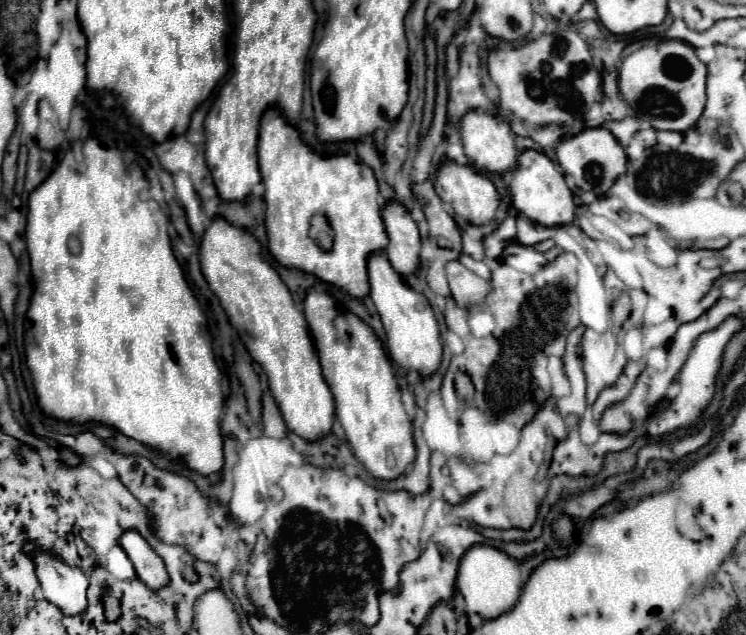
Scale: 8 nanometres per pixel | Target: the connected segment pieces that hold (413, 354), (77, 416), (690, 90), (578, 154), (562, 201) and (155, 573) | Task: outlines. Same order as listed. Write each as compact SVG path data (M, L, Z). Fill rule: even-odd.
M383 252L371 254L367 268L371 284L369 296L381 316L391 360L403 370L415 370L423 376L435 372L441 362L443 348L439 342L439 326L427 298L409 284L403 284L403 278L391 268L391 262L385 258Z
M89 136L81 146L83 160L75 158L73 150L67 150L65 156L57 162L55 170L31 192L29 196L29 214L27 214L27 230L25 230L26 251L30 258L31 276L33 276L33 294L29 300L26 318L31 322L31 340L27 344L27 366L33 374L35 392L39 398L39 406L59 420L69 422L89 422L97 420L101 424L113 426L129 438L135 438L147 446L159 448L171 458L183 458L191 470L207 476L211 482L219 478L223 466L223 438L219 432L219 420L223 412L223 392L221 392L221 372L213 360L211 338L205 332L207 318L201 312L183 270L173 256L171 240L167 234L167 216L157 200L143 200L139 194L149 190L149 182L137 162L125 164L123 152L119 148L105 148L97 142L97 138Z
M665 40L657 46L643 46L629 54L619 68L619 92L623 100L633 108L639 120L649 122L655 130L685 132L693 128L705 108L705 76L707 66L697 58L695 48L681 40Z
M605 126L587 128L575 136L563 138L557 144L555 154L563 172L573 176L577 188L589 190L597 196L603 196L613 186L613 182L625 172L625 164L627 164L627 154L623 146L615 140L615 136Z
M523 150L519 154L517 168L513 170L513 180L509 184L513 206L523 212L529 220L543 226L561 226L575 218L575 202L573 192L567 188L559 166L549 160L543 152Z
M131 528L131 530L123 532L119 542L121 542L121 548L125 550L125 554L129 556L129 560L133 562L137 576L151 590L159 590L161 586L165 586L169 582L163 560L159 558L159 554L147 544L147 540L137 530Z

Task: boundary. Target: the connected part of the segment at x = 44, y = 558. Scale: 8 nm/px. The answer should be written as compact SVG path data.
M23 542L23 552L27 552L35 564L35 574L45 600L61 608L63 614L81 614L87 606L85 590L89 586L85 572L77 566L65 564L59 556L41 550L31 542Z

